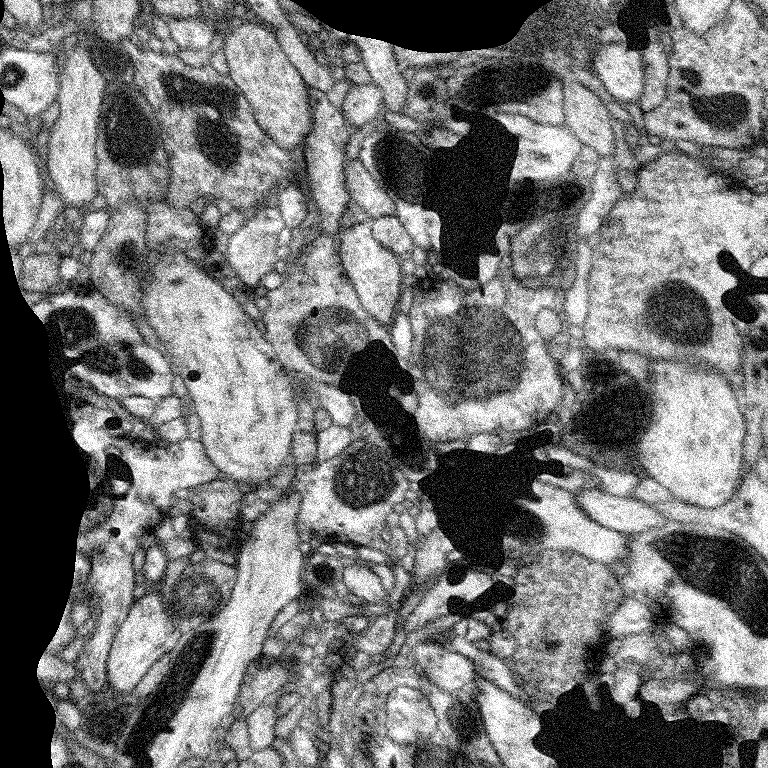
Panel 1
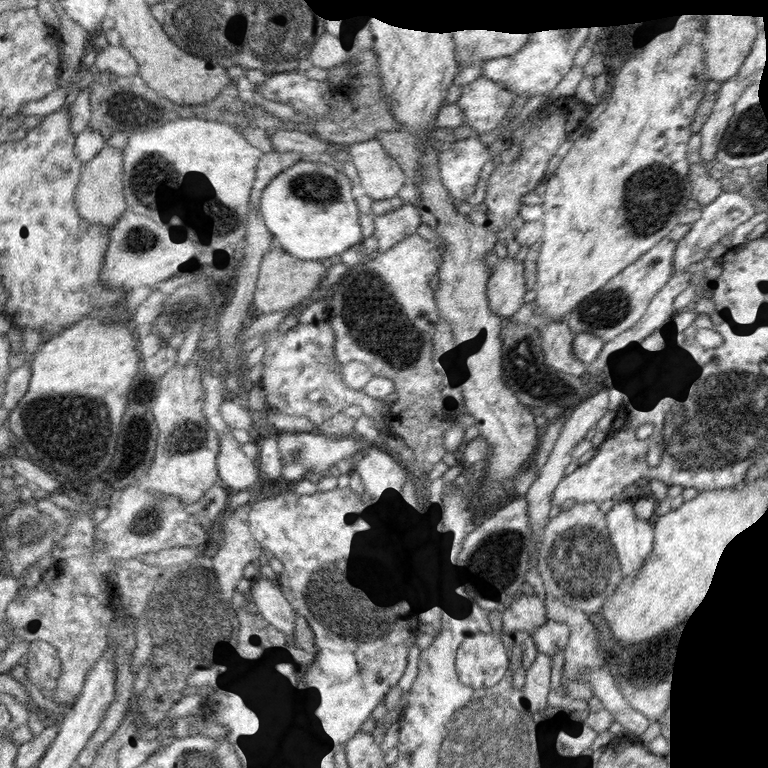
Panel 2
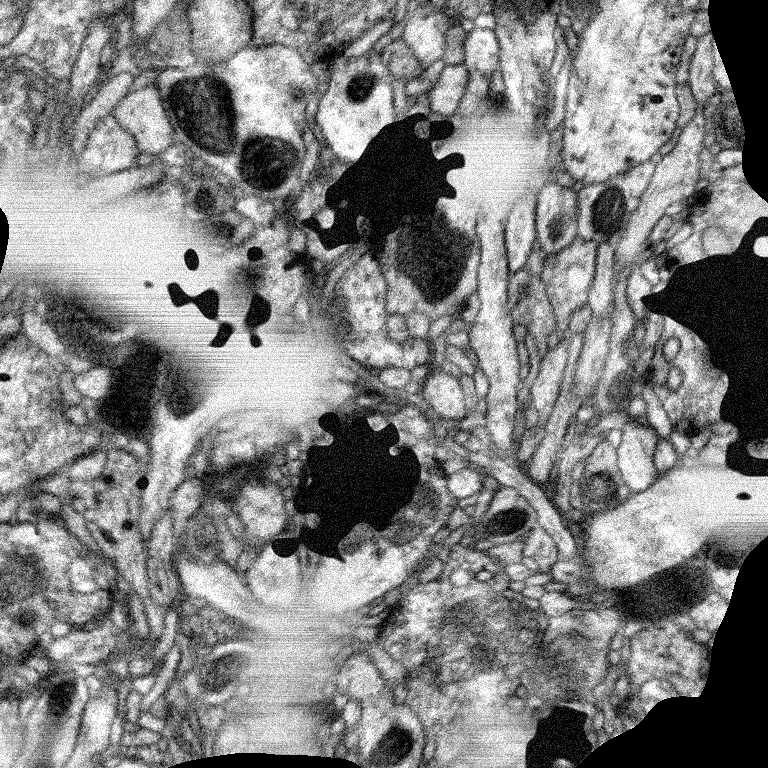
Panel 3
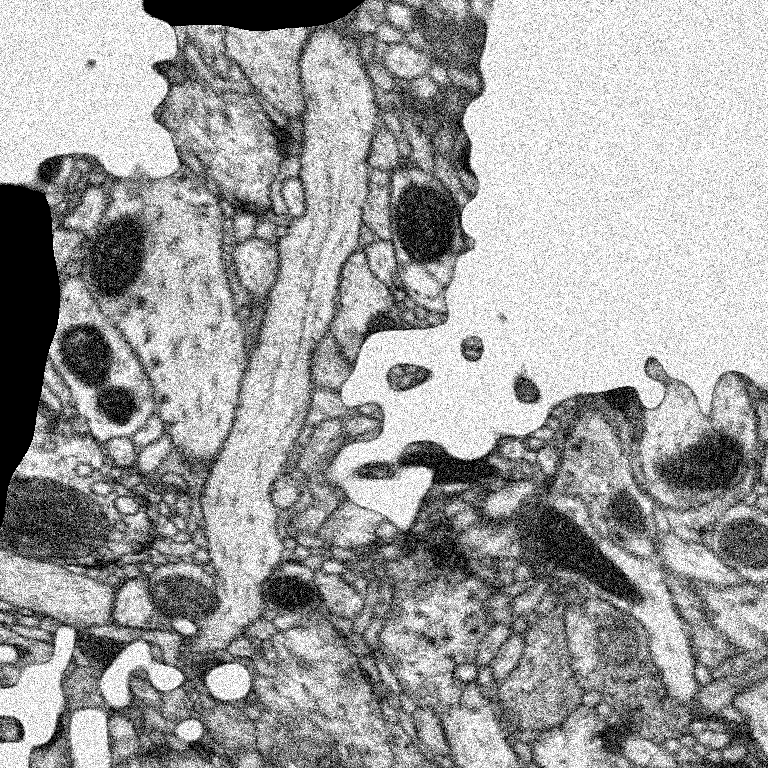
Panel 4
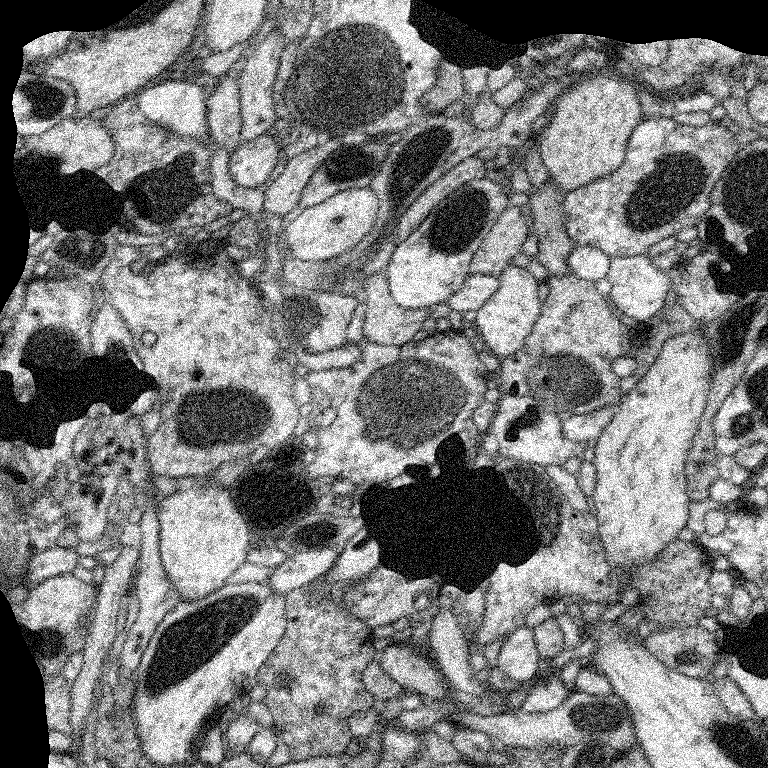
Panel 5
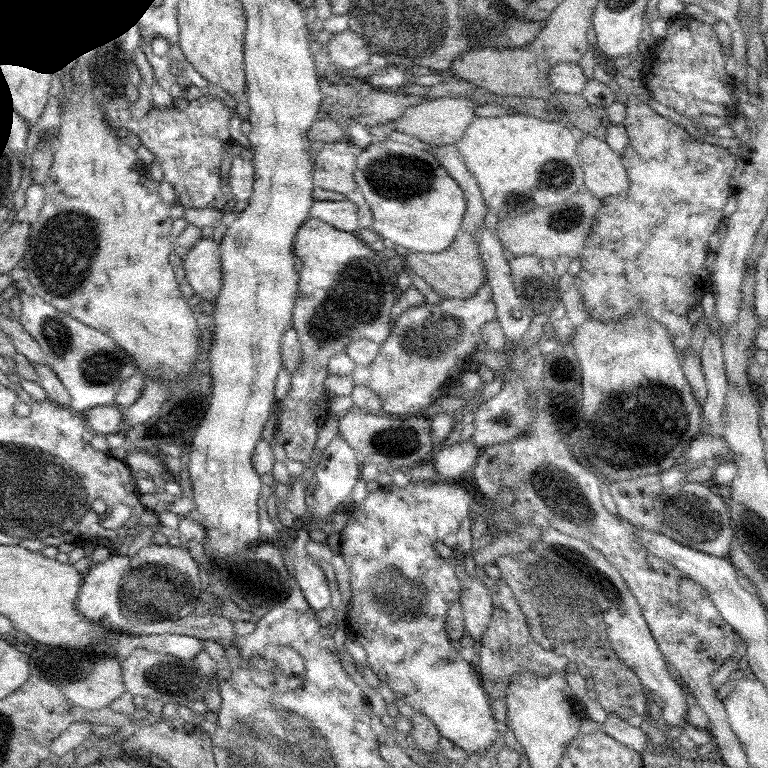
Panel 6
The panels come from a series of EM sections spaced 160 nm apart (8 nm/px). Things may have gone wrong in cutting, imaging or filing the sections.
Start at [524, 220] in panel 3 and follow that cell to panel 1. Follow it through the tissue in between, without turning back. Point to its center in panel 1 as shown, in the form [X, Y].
[252, 251]

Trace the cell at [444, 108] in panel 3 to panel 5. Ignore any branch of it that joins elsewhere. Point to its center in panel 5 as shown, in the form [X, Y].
[477, 288]

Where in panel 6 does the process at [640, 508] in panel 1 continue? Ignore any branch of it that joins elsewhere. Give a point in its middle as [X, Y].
[744, 611]

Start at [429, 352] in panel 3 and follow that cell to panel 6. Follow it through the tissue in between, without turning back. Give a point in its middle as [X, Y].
[430, 347]

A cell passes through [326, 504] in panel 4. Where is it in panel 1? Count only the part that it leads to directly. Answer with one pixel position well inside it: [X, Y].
[334, 441]

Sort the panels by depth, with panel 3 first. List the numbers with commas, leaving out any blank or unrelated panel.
3, 2, 6, 4, 1, 5

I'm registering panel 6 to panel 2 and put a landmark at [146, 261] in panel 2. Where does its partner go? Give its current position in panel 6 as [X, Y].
[572, 247]

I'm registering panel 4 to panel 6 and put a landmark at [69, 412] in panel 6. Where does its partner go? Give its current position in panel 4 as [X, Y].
[93, 446]

